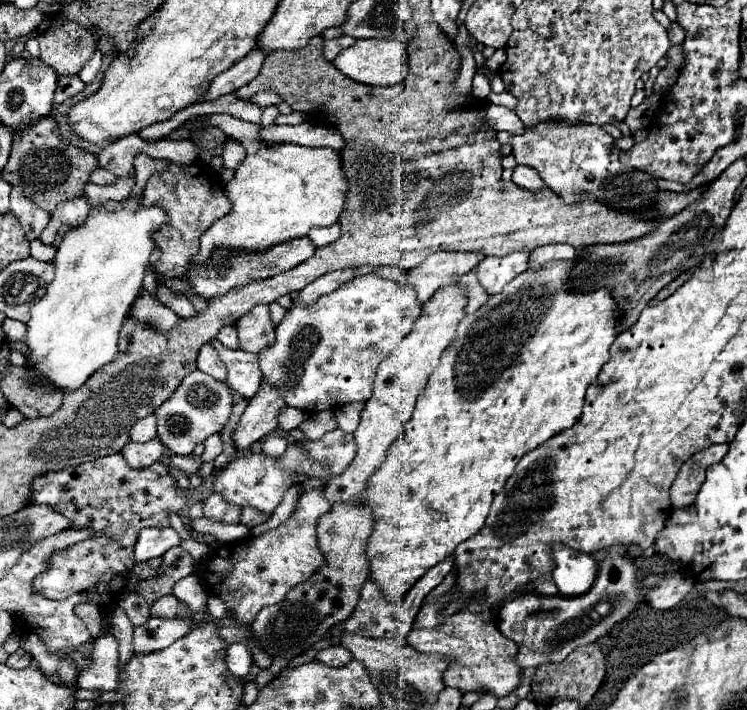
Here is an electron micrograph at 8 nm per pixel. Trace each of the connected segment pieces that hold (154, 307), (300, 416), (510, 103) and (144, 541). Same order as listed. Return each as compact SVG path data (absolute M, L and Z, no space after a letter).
M141 290L141 296L131 308L131 316L135 316L137 322L149 324L155 332L163 332L163 334L175 330L181 322L171 308L167 308L163 302L159 302L157 296L149 294L147 290Z
M287 406L287 410L279 416L279 426L281 426L283 430L293 430L293 428L299 426L303 420L305 420L305 412L303 412L303 410L297 410L297 408Z
M503 91L499 94L490 92L487 98L494 104L499 104L507 108L511 108L512 110L515 110L517 105L517 99L507 91Z
M145 528L135 544L135 562L163 556L169 548L175 548L179 544L181 538L173 528Z

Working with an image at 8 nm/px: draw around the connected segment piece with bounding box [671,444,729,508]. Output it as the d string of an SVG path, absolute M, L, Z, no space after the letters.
M715 444L703 452L697 452L693 458L689 458L673 486L671 486L671 502L673 502L673 508L687 508L693 504L699 488L701 488L701 482L705 480L705 472L711 464L719 462L729 450L729 444Z

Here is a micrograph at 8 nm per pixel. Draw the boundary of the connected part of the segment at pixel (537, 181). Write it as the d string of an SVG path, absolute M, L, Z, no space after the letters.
M517 166L513 170L513 182L527 190L543 190L545 188L545 182L541 180L541 176L529 166Z

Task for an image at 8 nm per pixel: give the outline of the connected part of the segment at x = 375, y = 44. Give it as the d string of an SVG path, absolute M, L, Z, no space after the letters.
M367 38L367 40L357 40L355 46L343 50L335 62L333 62L347 78L367 84L367 86L393 86L399 84L407 76L407 46L401 44L399 40L377 40L377 38Z

